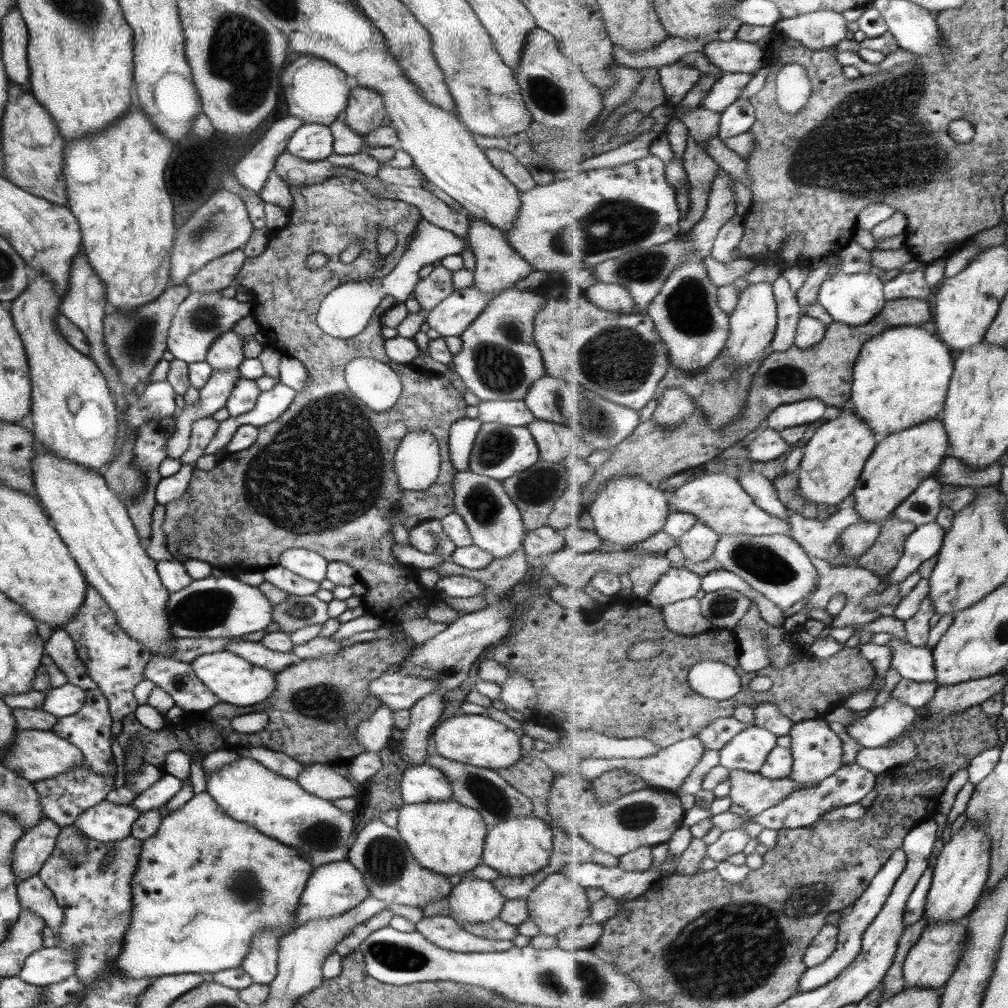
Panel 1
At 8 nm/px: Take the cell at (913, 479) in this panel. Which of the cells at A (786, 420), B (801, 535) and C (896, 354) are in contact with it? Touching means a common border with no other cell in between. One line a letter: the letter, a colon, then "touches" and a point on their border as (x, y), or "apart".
A: apart
B: touches (855, 507)
C: touches (909, 427)

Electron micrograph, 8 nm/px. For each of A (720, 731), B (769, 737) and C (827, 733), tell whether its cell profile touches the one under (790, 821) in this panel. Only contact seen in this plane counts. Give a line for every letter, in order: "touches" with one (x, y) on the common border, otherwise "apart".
A: apart
B: apart
C: touches (832, 774)

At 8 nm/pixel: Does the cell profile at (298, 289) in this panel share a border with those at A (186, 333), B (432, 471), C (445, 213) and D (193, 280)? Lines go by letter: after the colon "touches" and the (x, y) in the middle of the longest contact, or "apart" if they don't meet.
A: touches (251, 306)
B: touches (438, 457)
C: touches (398, 200)
D: touches (240, 268)

